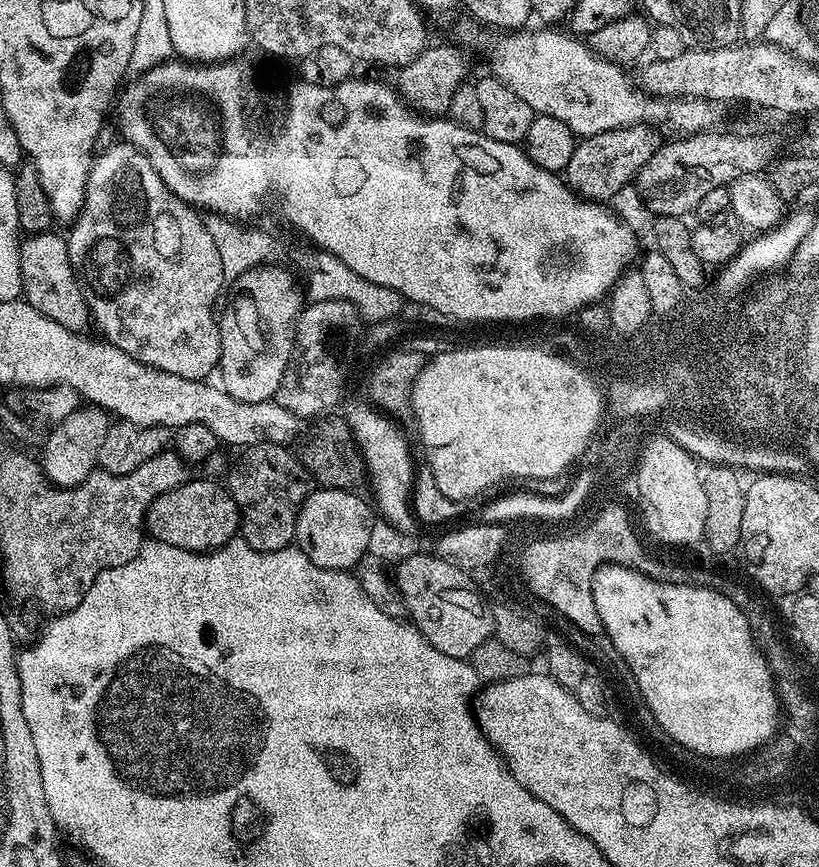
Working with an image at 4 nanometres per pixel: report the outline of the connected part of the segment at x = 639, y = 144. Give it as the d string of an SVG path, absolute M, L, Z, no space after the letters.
M635 124L618 130L606 130L602 134L585 136L577 143L574 155L568 165L564 167L562 179L577 196L593 202L608 202L611 196L616 196L624 187L631 185L636 175L646 166L646 162L658 151L662 143L662 136L651 124Z

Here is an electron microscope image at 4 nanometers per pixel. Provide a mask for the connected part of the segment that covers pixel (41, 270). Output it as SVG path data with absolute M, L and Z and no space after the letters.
M56 230L39 232L33 236L25 235L20 242L20 269L22 270L23 299L27 300L34 310L46 314L58 326L66 326L66 330L83 333L87 324L90 324L88 300L68 260L68 242L63 235L59 236Z

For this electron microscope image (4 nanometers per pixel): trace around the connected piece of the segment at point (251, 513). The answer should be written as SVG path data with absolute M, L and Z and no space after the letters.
M255 444L253 448L245 448L239 453L240 456L236 460L236 465L228 472L228 480L226 479L226 487L228 492L234 498L234 502L238 506L240 511L240 531L239 535L244 539L248 545L254 550L259 552L277 552L283 548L289 547L296 539L296 523L298 522L298 514L300 513L300 508L304 504L305 498L308 493L313 491L314 481L311 476L309 476L308 471L304 469L304 463L301 462L299 455L291 447L285 446L283 444Z

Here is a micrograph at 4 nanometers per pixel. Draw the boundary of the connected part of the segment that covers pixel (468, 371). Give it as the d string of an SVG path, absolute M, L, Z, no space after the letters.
M492 344L489 348L452 348L449 352L440 352L425 363L418 374L416 385L412 387L412 408L415 423L420 423L420 440L424 443L424 460L428 463L430 479L438 482L438 490L446 498L457 502L468 500L479 492L487 490L491 484L500 484L503 480L540 480L546 482L555 476L563 477L565 471L584 451L596 432L596 427L605 419L605 393L599 384L588 384L589 373L580 364L544 348L499 348Z

